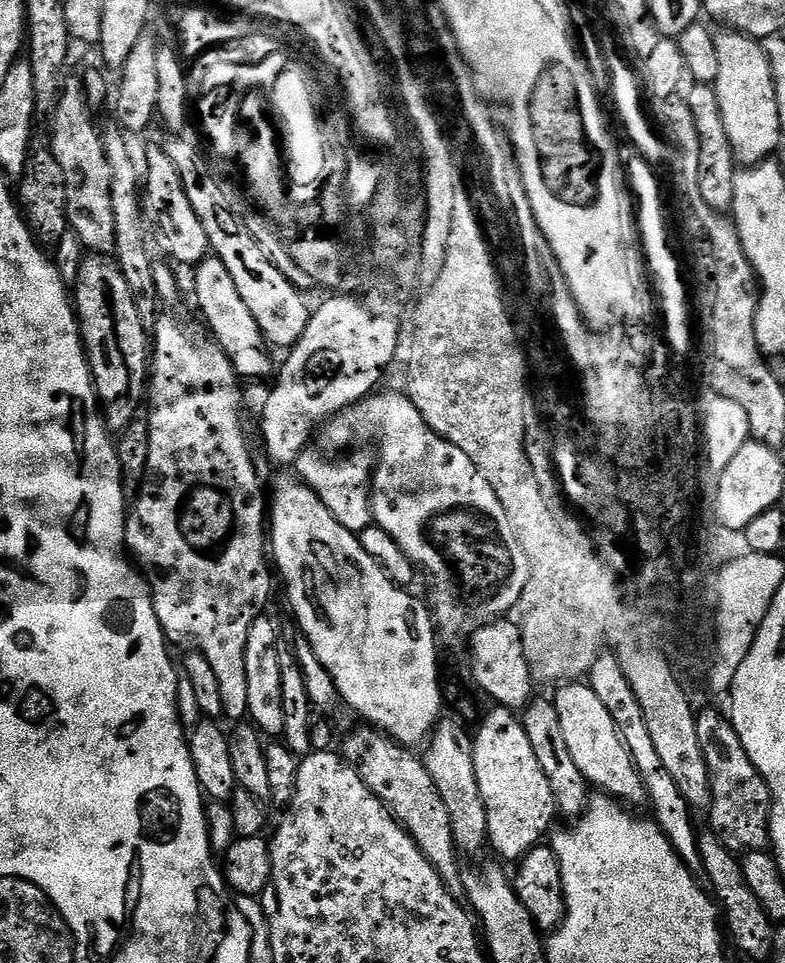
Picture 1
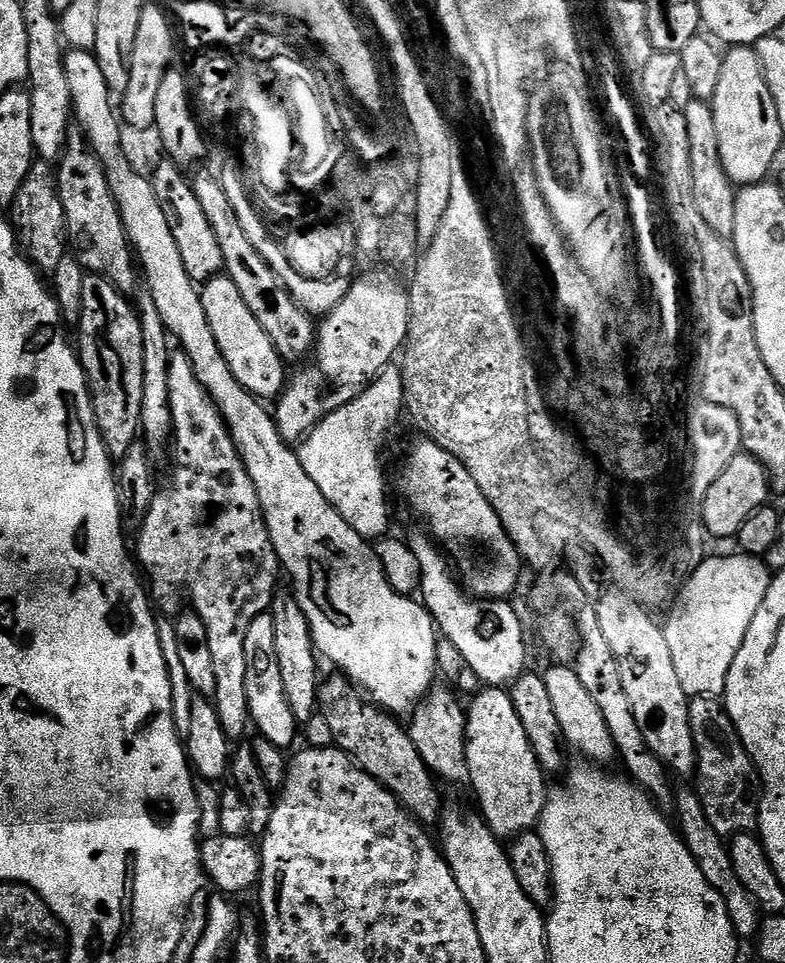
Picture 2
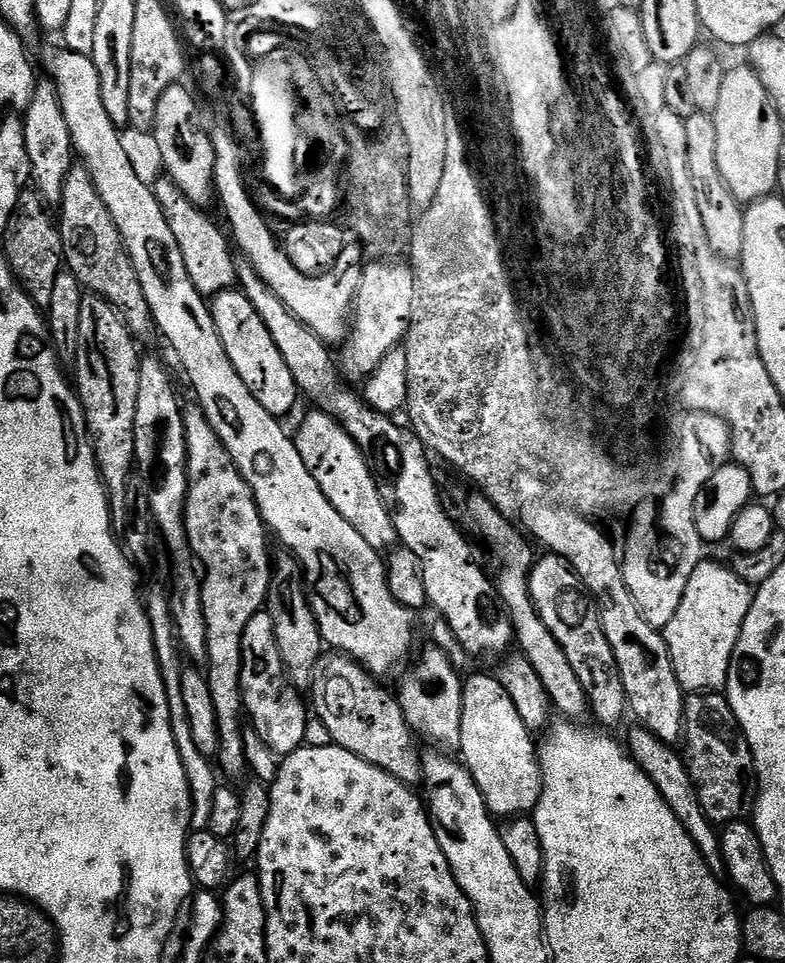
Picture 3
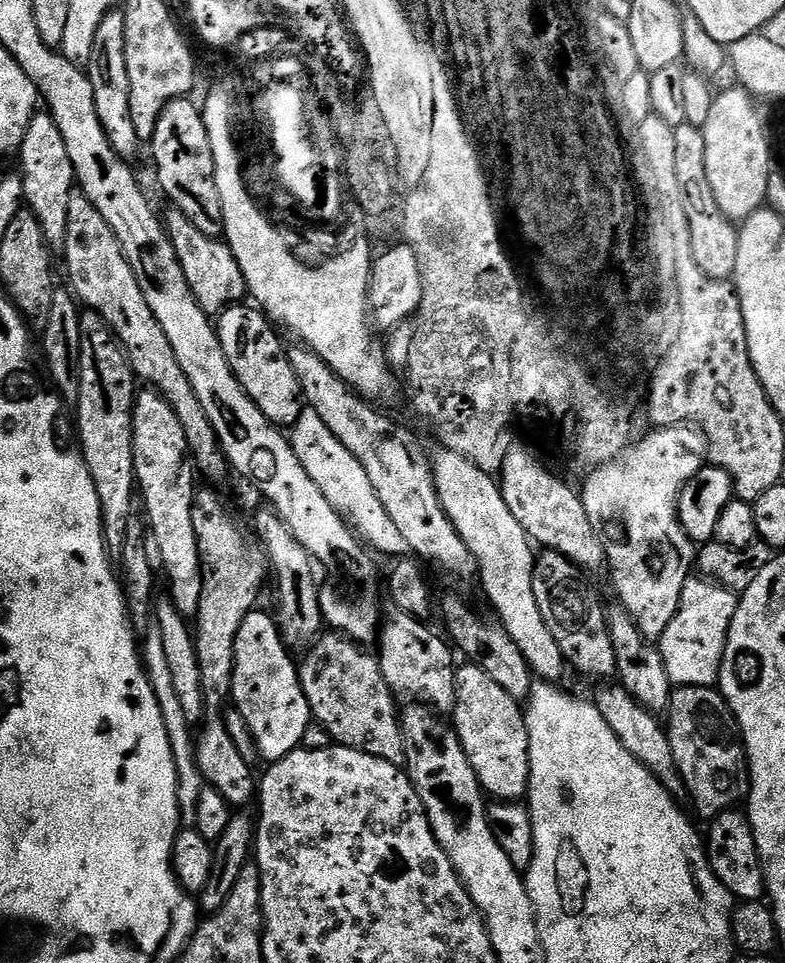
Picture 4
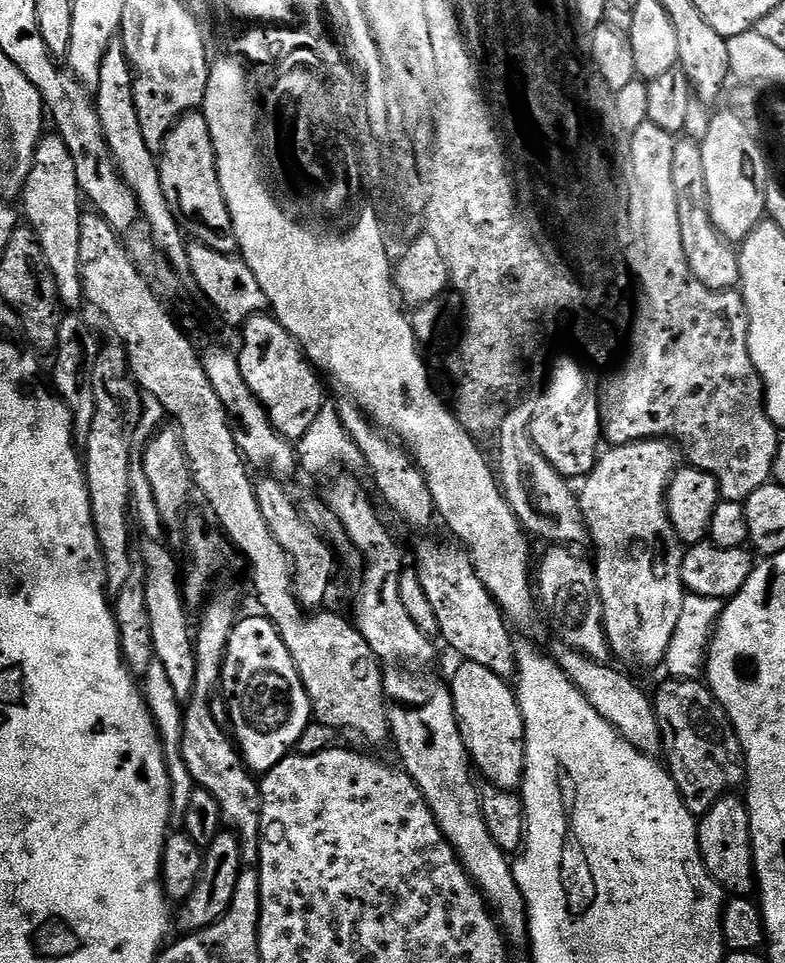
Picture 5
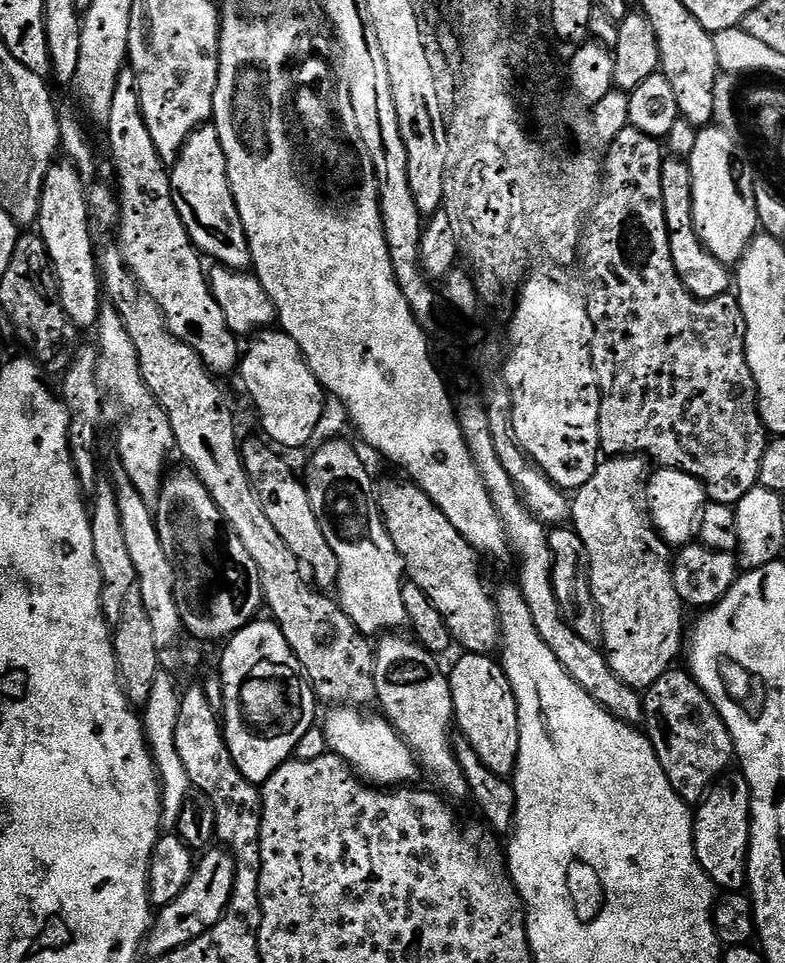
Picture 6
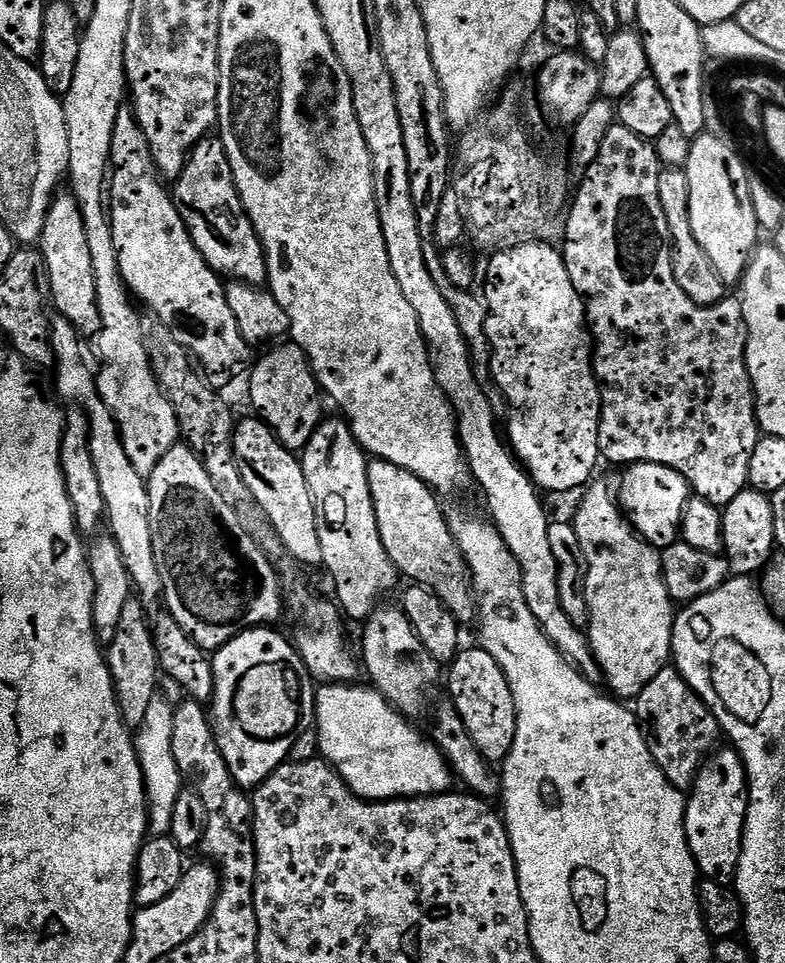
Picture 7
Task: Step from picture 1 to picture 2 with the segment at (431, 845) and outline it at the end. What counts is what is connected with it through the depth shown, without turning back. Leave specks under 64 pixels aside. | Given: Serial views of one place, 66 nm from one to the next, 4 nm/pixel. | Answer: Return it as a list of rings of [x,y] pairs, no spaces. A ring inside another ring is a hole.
[[[335,675],[320,684],[318,705],[326,722],[330,722],[335,747],[352,757],[364,772],[374,777],[380,785],[390,789],[421,824],[435,825],[442,816],[440,792],[436,789],[437,781],[432,771],[428,769],[426,762],[422,762],[422,754],[418,754],[414,746],[411,731],[405,725],[403,728],[400,725],[403,723],[392,713],[385,712],[361,695],[347,676]]]

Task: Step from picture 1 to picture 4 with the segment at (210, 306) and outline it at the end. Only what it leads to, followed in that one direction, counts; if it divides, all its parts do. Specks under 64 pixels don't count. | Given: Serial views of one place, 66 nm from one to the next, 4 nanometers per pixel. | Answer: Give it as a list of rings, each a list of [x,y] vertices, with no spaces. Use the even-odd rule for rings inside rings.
[[[244,307],[225,308],[218,317],[220,341],[224,343],[228,365],[240,377],[240,384],[247,388],[249,398],[260,407],[267,420],[277,426],[291,426],[302,411],[300,379],[288,361],[286,344],[276,337],[273,321],[259,307]]]

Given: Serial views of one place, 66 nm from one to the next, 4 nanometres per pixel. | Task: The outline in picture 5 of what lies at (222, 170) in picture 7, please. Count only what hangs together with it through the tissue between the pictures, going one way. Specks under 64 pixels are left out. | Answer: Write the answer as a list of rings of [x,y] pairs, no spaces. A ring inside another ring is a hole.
[[[203,111],[187,112],[176,121],[164,139],[164,147],[158,153],[162,190],[168,203],[178,209],[181,221],[193,232],[199,243],[219,252],[229,254],[237,251],[234,225],[230,210],[223,198],[222,185],[218,182],[218,166],[214,142],[210,138],[210,126],[206,126]]]

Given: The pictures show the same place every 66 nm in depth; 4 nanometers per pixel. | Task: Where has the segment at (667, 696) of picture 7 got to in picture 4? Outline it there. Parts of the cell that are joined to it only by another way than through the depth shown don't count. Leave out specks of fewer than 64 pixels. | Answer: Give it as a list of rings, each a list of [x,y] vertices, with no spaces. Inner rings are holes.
[[[696,685],[677,687],[666,709],[666,731],[674,762],[684,783],[686,796],[692,799],[698,815],[704,822],[729,811],[745,799],[750,787],[748,758],[736,715],[728,708],[723,696],[715,687],[699,688]]]

